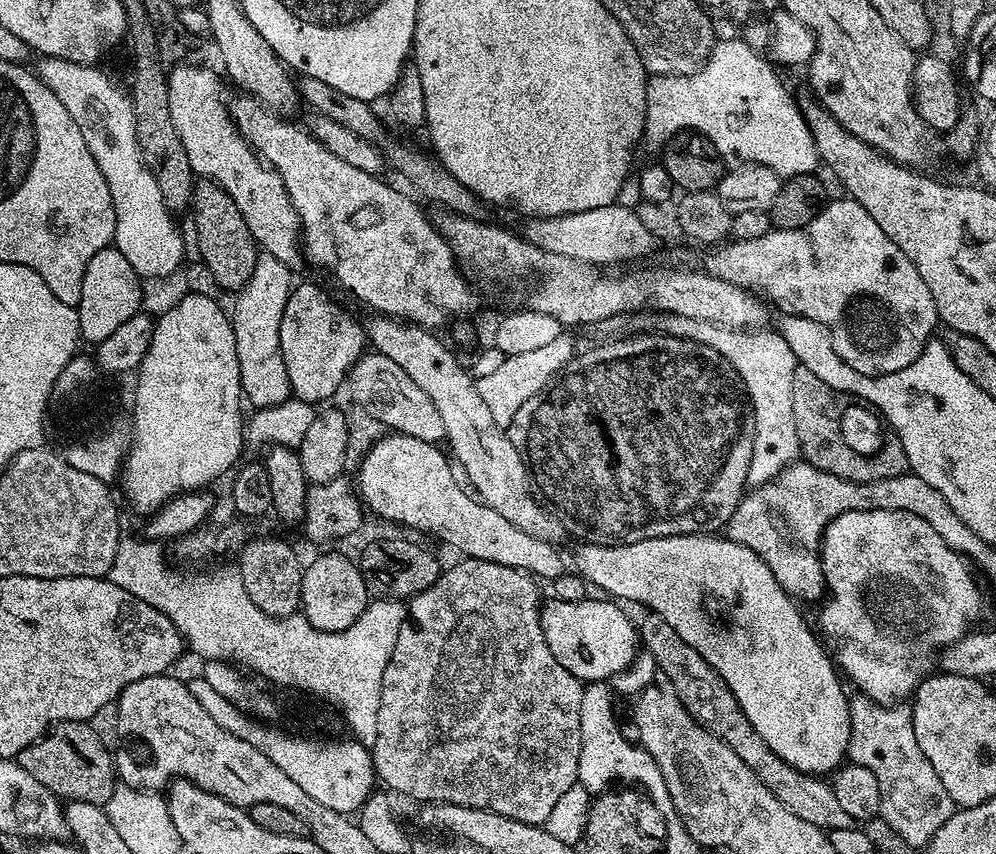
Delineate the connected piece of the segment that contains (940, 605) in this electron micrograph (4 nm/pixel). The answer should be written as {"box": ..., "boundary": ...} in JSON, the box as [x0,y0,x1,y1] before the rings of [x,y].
{"box":[820,508,980,702],"boundary":[[[855,508],[849,512],[838,514],[824,528],[824,534],[820,537],[820,565],[824,571],[824,587],[826,595],[823,597],[820,608],[821,633],[825,639],[834,642],[834,660],[841,673],[857,684],[863,695],[869,696],[872,700],[881,702],[904,702],[915,693],[916,687],[922,681],[928,679],[937,663],[938,654],[945,648],[949,648],[958,638],[962,638],[973,627],[972,624],[980,616],[980,588],[976,585],[977,573],[973,565],[959,552],[955,552],[950,546],[942,542],[942,534],[930,526],[918,514],[909,512],[896,512],[893,508],[871,508],[862,510]]]}

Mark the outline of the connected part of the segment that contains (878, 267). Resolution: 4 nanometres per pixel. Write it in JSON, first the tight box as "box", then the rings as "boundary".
{"box":[703,198,940,334],"boundary":[[[843,198],[825,203],[824,209],[806,226],[794,230],[781,228],[762,234],[762,238],[749,240],[732,240],[712,246],[704,256],[703,271],[711,276],[734,282],[759,294],[769,305],[777,304],[781,313],[790,316],[810,318],[820,323],[822,320],[833,320],[844,306],[844,300],[856,292],[872,292],[884,298],[906,322],[914,334],[935,333],[940,319],[937,307],[934,306],[933,294],[926,282],[922,281],[917,267],[907,258],[885,231],[882,230],[868,211],[856,200]]]}

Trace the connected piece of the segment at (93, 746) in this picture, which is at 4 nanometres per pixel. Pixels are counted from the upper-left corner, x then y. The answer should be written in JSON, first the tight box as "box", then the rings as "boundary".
{"box":[14,720,118,805],"boundary":[[[66,720],[47,734],[26,746],[14,758],[26,770],[26,774],[38,778],[46,790],[50,790],[61,801],[77,800],[91,804],[107,805],[112,789],[117,787],[118,777],[114,771],[114,756],[100,741],[91,723],[83,720]]]}

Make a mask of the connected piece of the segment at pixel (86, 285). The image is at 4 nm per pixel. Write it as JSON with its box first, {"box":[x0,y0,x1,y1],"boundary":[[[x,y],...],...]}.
{"box":[77,246,141,344],"boundary":[[[114,246],[103,248],[87,263],[83,278],[82,298],[77,304],[79,330],[83,341],[97,344],[111,332],[118,330],[127,318],[137,315],[141,307],[141,281],[130,262]]]}

